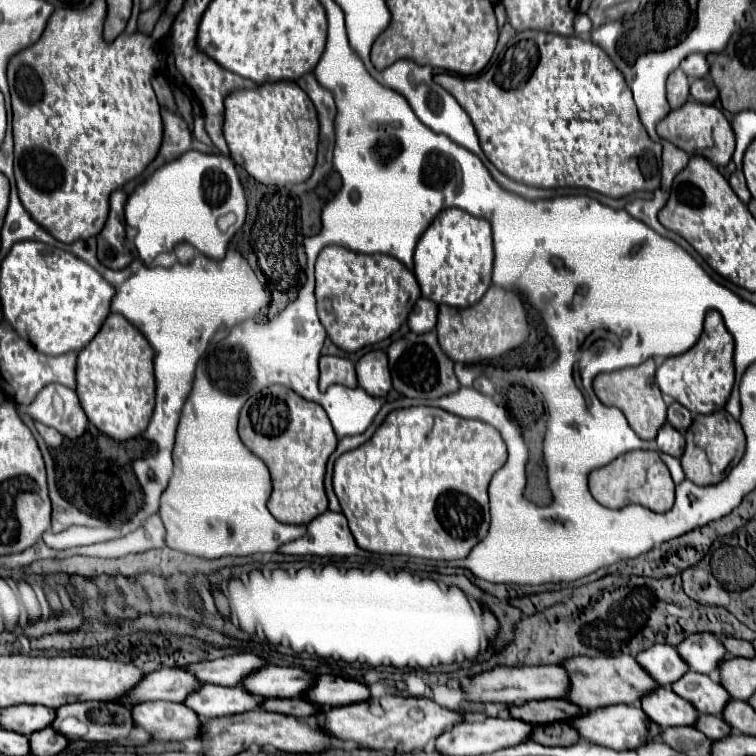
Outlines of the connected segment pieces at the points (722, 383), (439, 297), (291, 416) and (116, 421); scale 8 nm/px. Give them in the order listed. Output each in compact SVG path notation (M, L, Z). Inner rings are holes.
M708 311L698 343L678 357L668 357L656 371L656 383L662 393L670 395L692 413L714 413L726 405L734 385L732 355L734 339L722 321L722 315L718 311Z
M462 209L440 211L420 237L414 251L414 275L420 283L422 297L428 297L438 305L474 305L490 287L492 259L492 231L486 219L472 217Z
M272 385L252 395L244 403L238 421L238 433L242 443L270 469L272 495L268 501L268 511L278 521L292 525L310 523L316 515L328 509L324 471L338 439L330 419L318 403L306 401L286 387Z
M110 313L106 321L102 323L96 337L78 353L76 363L76 393L80 399L80 405L84 413L88 415L88 421L102 433L106 433L112 439L126 441L130 437L140 435L152 415L154 409L154 369L152 369L152 357L154 351L144 339L144 335L128 323L122 315Z

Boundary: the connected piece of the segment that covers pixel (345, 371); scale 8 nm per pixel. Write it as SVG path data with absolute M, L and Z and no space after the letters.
M324 355L320 359L320 391L326 391L330 385L340 383L346 387L356 387L356 373L350 359Z

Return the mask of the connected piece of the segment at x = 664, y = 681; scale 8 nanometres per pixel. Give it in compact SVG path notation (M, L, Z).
M654 645L648 651L642 651L636 655L636 661L644 665L644 671L660 683L660 687L670 687L674 681L678 681L688 669L688 665L678 657L676 647L672 645Z

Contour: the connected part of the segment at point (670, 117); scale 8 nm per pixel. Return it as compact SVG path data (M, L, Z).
M688 99L684 107L678 107L670 111L658 125L656 131L662 139L674 143L676 147L684 149L688 155L702 155L714 165L728 165L732 153L734 153L734 133L720 109L714 105L704 105L694 99Z

